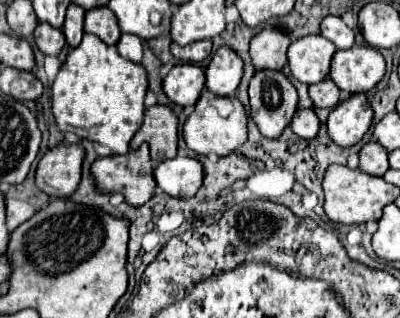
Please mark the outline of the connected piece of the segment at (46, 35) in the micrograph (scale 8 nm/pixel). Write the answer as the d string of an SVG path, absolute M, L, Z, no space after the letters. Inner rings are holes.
M38 24L36 26L34 40L36 40L36 46L40 48L40 52L46 54L46 56L58 56L60 50L64 48L64 44L66 44L66 40L62 36L62 30L52 28L48 24Z

